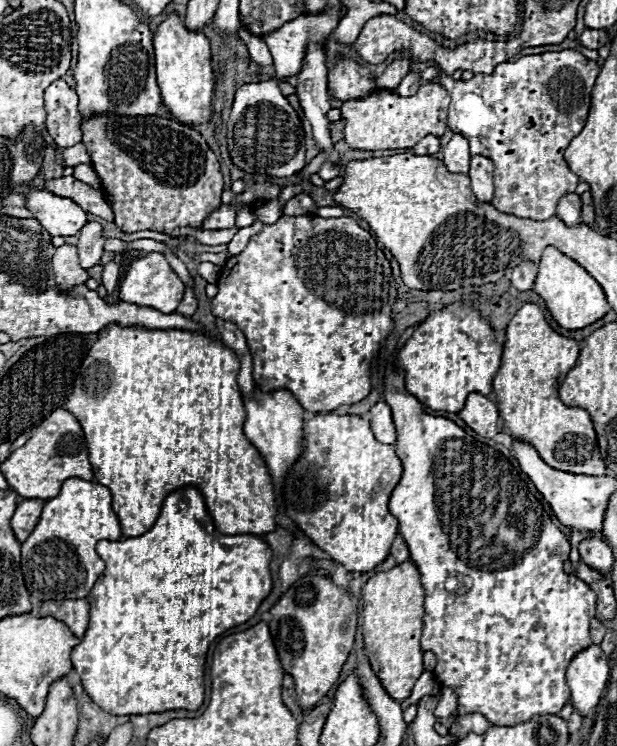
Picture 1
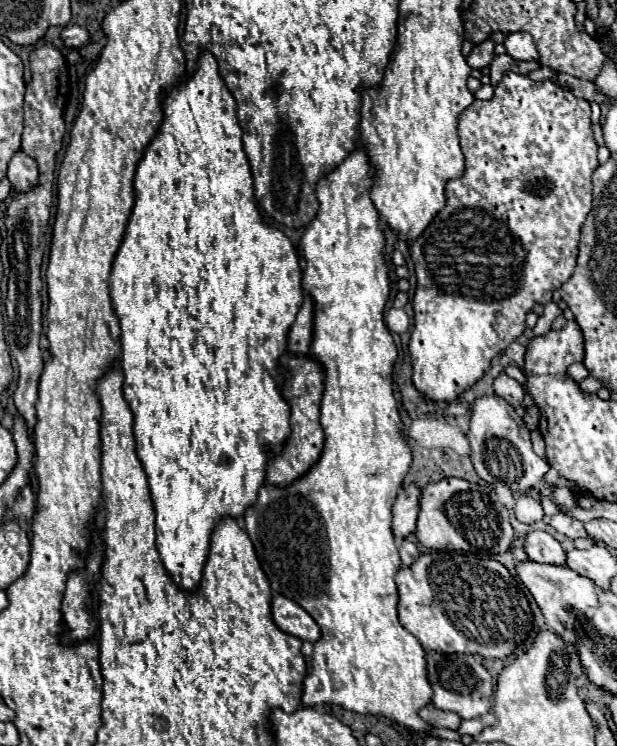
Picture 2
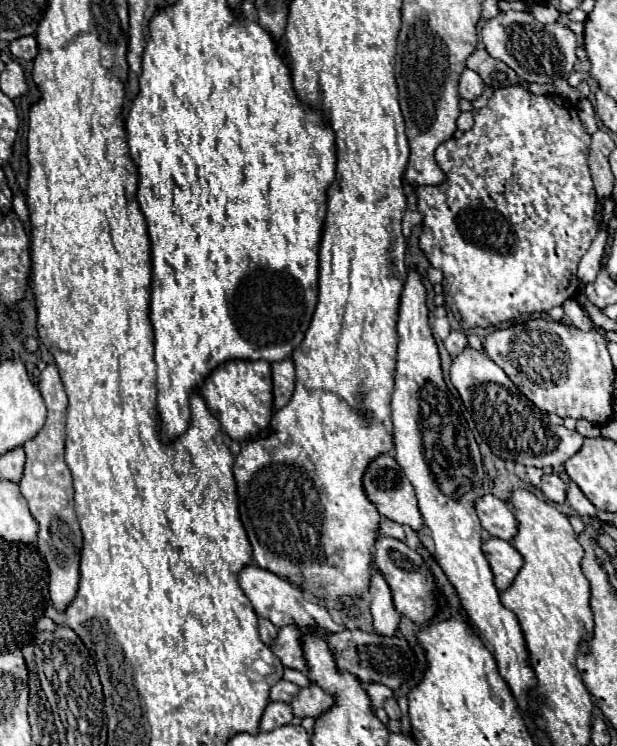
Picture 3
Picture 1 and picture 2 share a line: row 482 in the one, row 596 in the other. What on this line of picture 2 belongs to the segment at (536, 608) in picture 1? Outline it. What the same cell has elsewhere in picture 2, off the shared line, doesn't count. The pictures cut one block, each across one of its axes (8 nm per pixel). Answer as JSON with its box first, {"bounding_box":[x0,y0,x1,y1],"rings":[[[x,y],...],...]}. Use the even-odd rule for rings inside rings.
{"bounding_box":[396,552,534,658],"rings":[[[426,552],[412,566],[402,566],[396,574],[398,620],[418,642],[440,654],[480,654],[482,658],[506,658],[528,640],[534,624],[526,594],[504,564],[494,558],[476,558],[474,554]]]}

